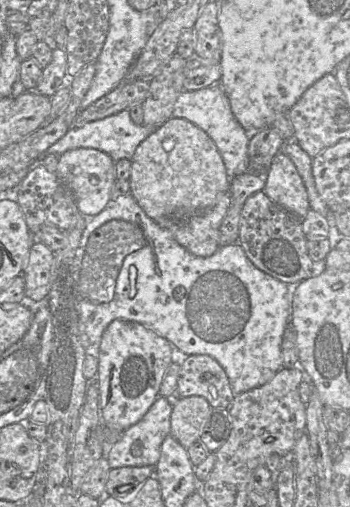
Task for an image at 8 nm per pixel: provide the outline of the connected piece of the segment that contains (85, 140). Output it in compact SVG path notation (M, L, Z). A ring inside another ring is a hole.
M122 110L105 118L88 122L81 127L70 128L45 153L59 156L66 151L76 148L93 148L108 154L114 162L120 159L131 160L140 143L154 131L154 129L149 129L142 124L135 124L131 119L129 111Z

